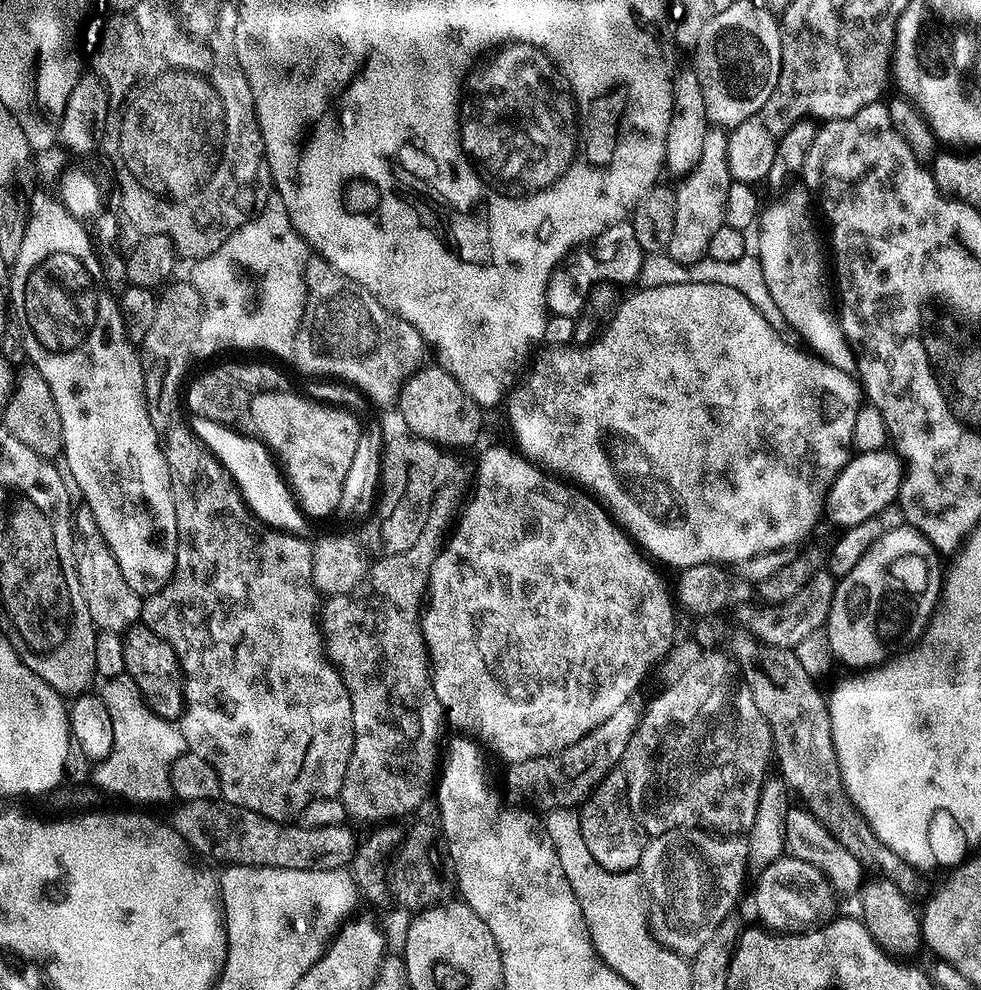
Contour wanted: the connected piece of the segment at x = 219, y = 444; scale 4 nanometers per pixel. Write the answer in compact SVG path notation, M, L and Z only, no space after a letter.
M197 416L189 419L188 427L197 440L214 453L220 464L234 478L244 498L244 503L263 524L282 532L290 532L293 536L307 537L309 535L309 519L297 506L291 487L283 478L273 453L262 440L251 435L244 436L248 434Z

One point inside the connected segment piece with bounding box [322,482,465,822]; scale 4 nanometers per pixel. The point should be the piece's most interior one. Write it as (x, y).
(374, 635)

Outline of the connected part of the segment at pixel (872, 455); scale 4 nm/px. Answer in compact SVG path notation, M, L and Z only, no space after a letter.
M876 448L873 452L857 451L847 466L840 471L828 492L827 519L832 519L839 525L838 528L843 530L884 514L891 504L893 507L897 503L905 467L904 460L895 451L887 452L884 448Z

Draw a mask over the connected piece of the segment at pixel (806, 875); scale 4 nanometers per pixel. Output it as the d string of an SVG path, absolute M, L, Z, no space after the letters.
M785 854L779 860L775 860L770 866L766 866L756 879L756 912L760 915L759 923L765 929L777 934L795 934L806 932L817 926L823 926L837 915L836 903L838 897L833 892L830 882L810 862L800 860L791 854Z

